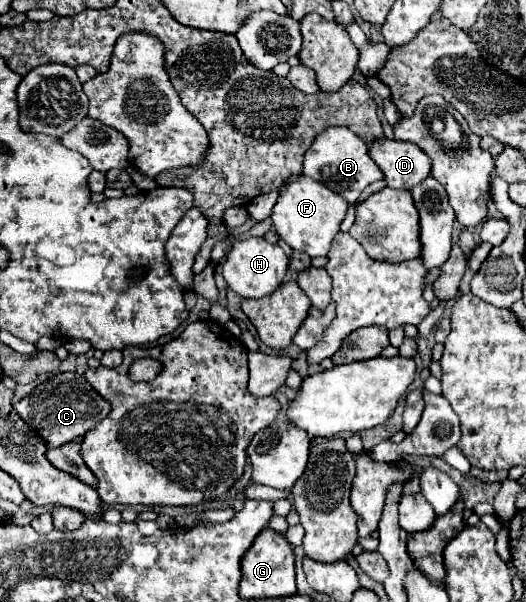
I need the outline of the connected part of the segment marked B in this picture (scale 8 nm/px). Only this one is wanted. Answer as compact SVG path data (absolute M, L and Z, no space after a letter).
M332 126L330 130L322 132L316 136L314 144L310 146L310 150L304 156L304 170L302 174L326 184L330 190L338 192L340 196L344 196L348 200L348 204L352 206L360 192L372 184L382 180L380 168L376 166L376 162L372 162L370 154L368 154L368 146L348 128L340 128L340 126Z

